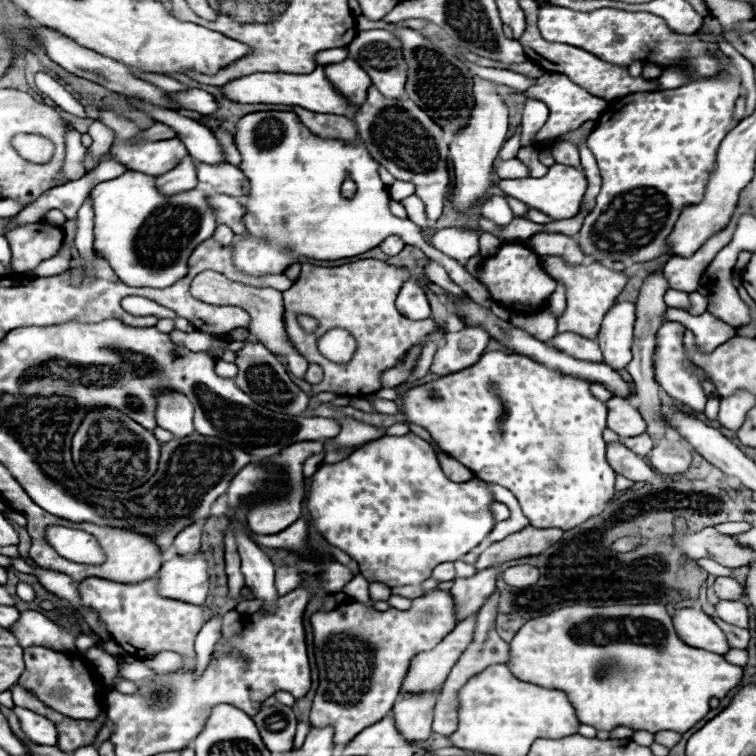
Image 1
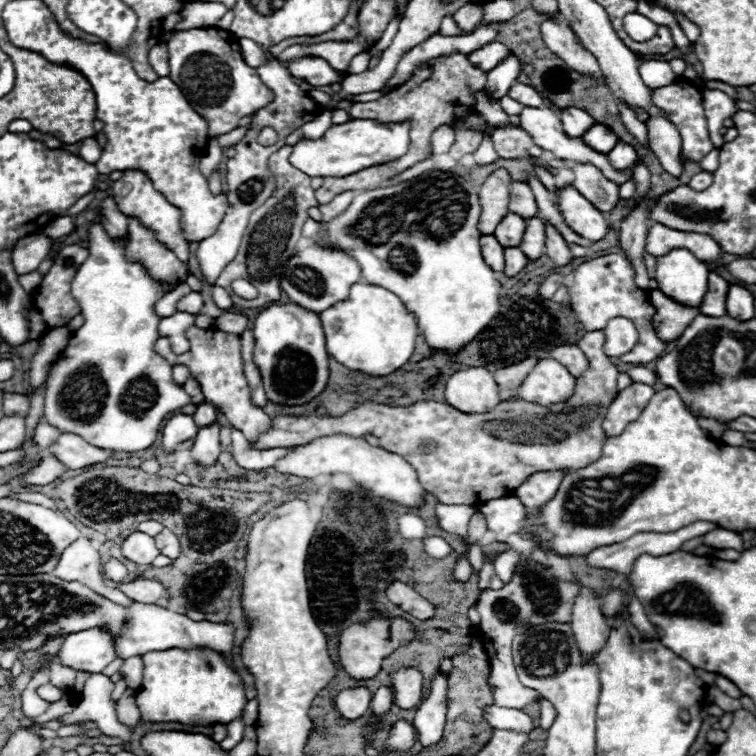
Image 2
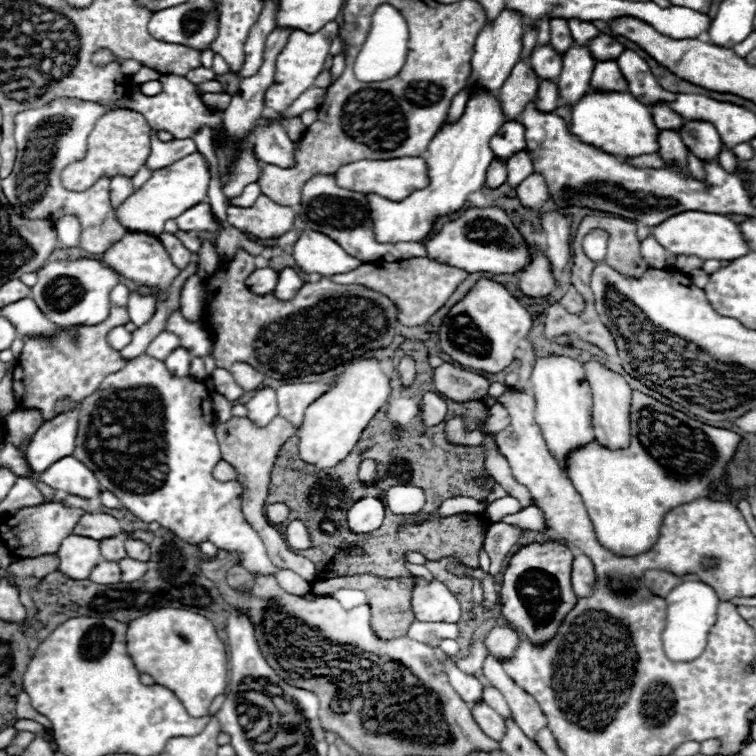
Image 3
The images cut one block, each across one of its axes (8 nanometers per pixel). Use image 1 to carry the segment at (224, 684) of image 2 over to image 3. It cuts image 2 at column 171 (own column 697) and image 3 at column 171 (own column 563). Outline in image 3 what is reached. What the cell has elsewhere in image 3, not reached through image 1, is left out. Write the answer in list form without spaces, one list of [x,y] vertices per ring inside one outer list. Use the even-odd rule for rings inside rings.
[[[160,608],[144,614],[128,624],[126,646],[136,668],[150,674],[156,684],[172,690],[182,700],[188,714],[194,718],[206,716],[210,702],[226,692],[226,646],[218,638],[212,622],[200,614],[178,608]]]

